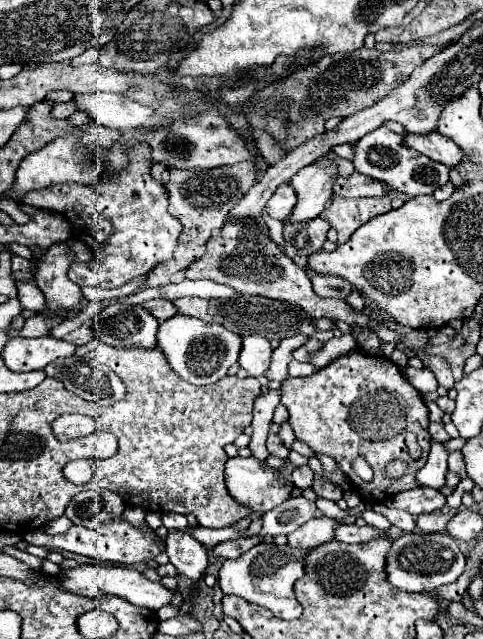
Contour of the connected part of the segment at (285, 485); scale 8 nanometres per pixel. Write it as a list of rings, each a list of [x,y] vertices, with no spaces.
[[[254,456],[250,458],[230,458],[226,462],[226,488],[230,492],[232,498],[236,498],[236,502],[244,508],[248,508],[250,512],[258,512],[258,514],[266,514],[270,510],[274,510],[276,506],[284,504],[288,498],[292,498],[292,490],[294,484],[290,480],[286,480],[280,470],[270,468],[266,462],[256,460]]]

